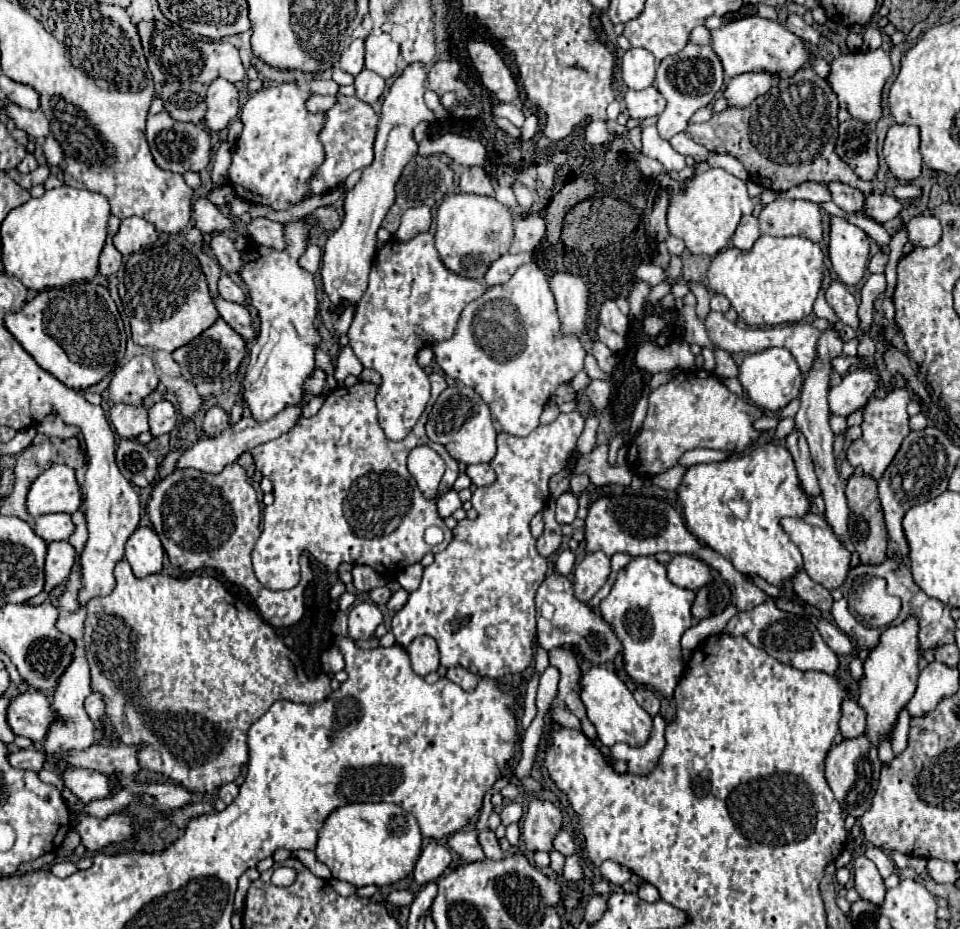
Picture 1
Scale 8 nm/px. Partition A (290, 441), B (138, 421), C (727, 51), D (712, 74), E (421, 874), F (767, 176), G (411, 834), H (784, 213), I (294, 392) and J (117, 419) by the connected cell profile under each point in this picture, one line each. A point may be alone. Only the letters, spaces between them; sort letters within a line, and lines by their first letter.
A
B J
C
D
E
F
G
H
I

